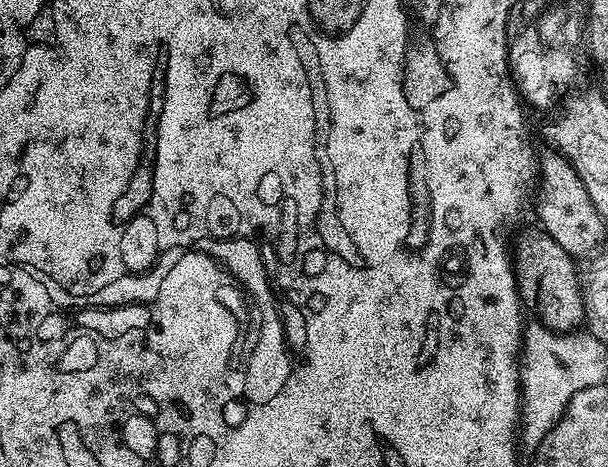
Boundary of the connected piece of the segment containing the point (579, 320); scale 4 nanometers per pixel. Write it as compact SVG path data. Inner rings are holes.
M543 230L536 231L527 233L522 238L521 245L515 248L513 270L517 274L517 290L521 293L524 307L528 311L530 308L537 315L534 317L544 324L546 328L562 334L576 332L586 323L579 268L577 270L576 266L573 265L576 264L574 257L569 256L567 250L563 250L563 246L559 246L559 242L555 242L555 238L551 238Z

